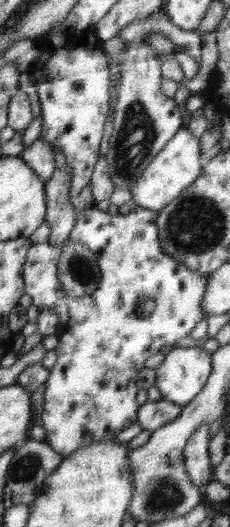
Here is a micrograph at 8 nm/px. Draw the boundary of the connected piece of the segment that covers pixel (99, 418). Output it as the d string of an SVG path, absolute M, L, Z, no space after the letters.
M95 206L90 210L84 209L82 212L77 213L75 225L70 231L69 238L63 242L63 246L66 243L76 243L77 245L87 246L97 258L97 264L101 270L101 281L97 286L97 289L92 294L84 295L81 297L68 298L64 297L63 289L59 278L57 278L57 262L58 257L63 251L63 246L56 248L50 246L46 242L36 243L28 249L27 257L24 261L23 268L23 281L25 284L25 293L31 296L34 306L38 306L40 310L54 309L59 313L60 332L58 332L57 346L54 348L57 354L57 361L53 368L50 370L48 380L45 382L44 390L44 405L42 413L42 428L45 430L44 441L48 443L58 454L61 454L64 458L74 454L81 446L88 446L93 442L100 442L101 440L112 440L125 428L128 428L132 423L137 420L137 410L139 409L138 402L136 401L136 392L138 390L136 381L138 373L145 366L145 360L150 358L155 352L158 352L163 346L173 347L182 338L188 336L191 330L201 320L208 319L205 316L203 308L201 307L201 300L204 296L208 274L200 274L199 272L192 272L188 270L183 263L178 262L170 256L166 256L161 249L158 240L158 227L156 224L156 217L159 211L148 210L141 207L136 207L129 214L123 215L117 213L115 215L103 212L97 209Z

